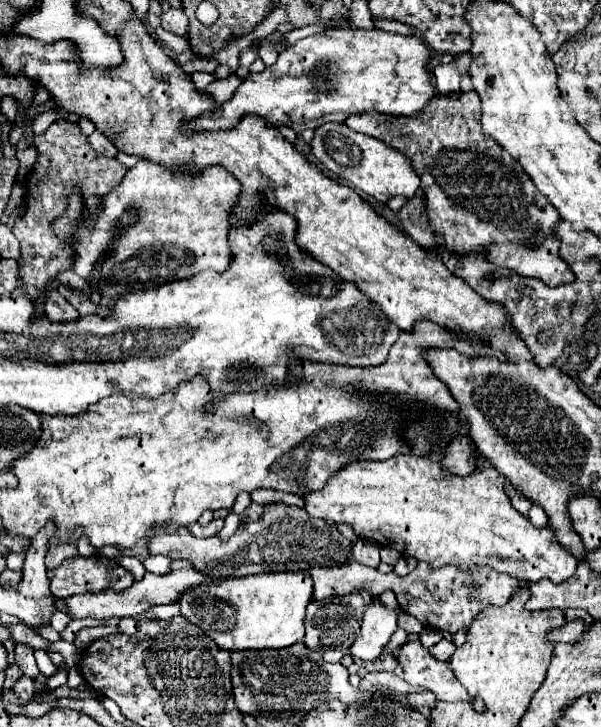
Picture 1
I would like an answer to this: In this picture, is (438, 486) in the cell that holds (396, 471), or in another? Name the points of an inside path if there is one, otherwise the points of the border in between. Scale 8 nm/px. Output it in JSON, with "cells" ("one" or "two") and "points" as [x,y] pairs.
{"cells":"one","points":[[416,480]]}

